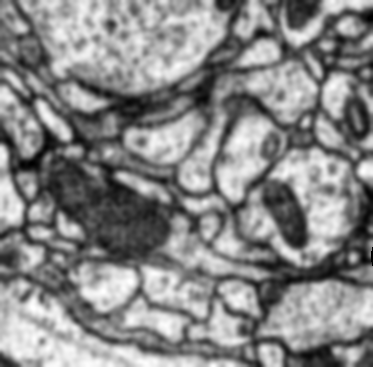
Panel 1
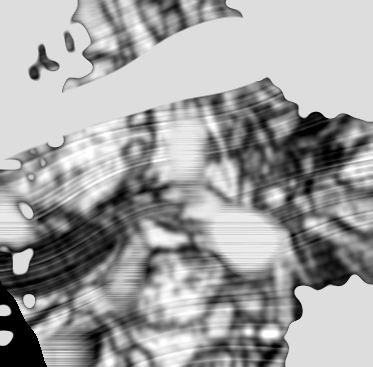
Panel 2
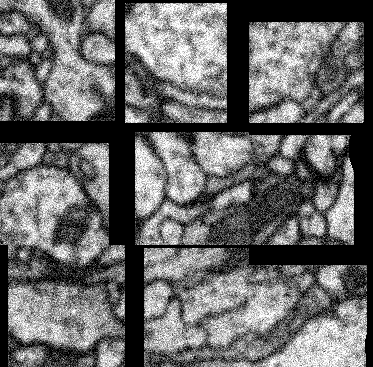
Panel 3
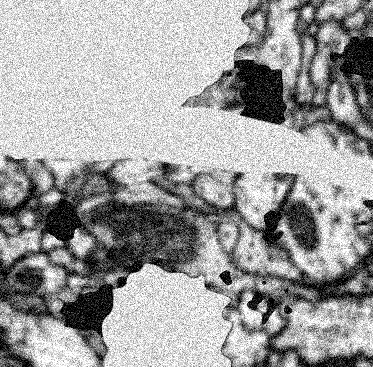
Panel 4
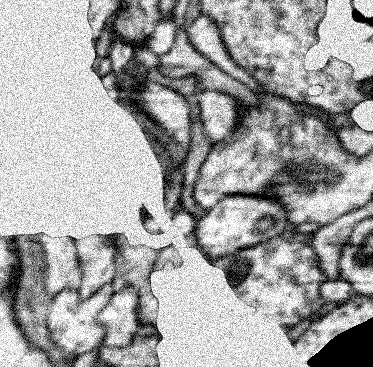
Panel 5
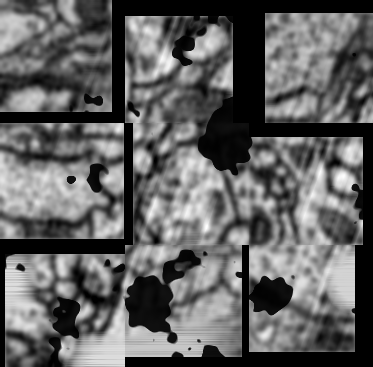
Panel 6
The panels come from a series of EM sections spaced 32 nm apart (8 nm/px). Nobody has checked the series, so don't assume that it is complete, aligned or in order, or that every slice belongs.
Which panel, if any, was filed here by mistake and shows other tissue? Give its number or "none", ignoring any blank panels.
2

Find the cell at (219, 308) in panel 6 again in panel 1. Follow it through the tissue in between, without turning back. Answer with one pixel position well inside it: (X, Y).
(141, 315)

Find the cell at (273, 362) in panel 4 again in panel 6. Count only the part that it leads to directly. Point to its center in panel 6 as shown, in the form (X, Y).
(107, 225)

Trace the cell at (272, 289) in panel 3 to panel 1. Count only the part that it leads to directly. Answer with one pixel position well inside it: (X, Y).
(105, 286)

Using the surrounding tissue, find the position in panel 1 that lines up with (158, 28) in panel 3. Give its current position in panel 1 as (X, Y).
(192, 25)

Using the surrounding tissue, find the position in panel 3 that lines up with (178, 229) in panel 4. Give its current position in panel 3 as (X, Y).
(220, 228)

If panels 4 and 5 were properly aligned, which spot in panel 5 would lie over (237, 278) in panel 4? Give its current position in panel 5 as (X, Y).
(140, 268)

